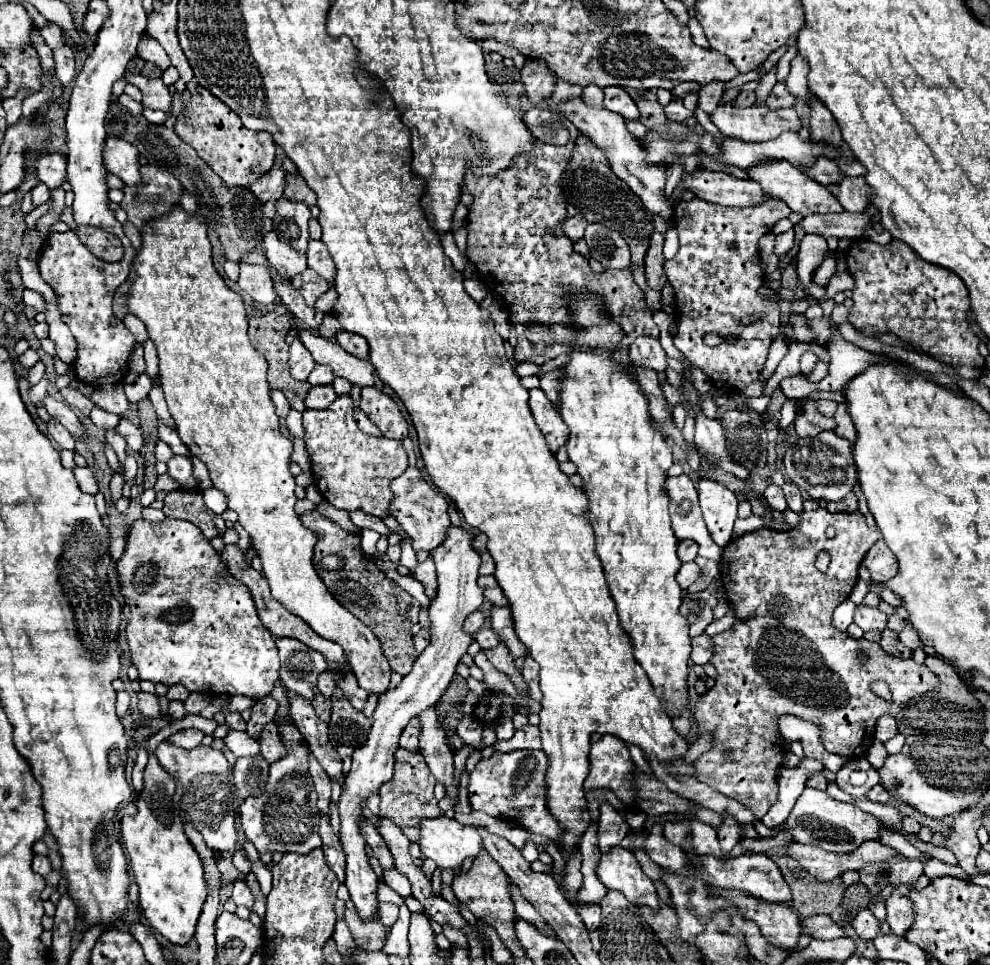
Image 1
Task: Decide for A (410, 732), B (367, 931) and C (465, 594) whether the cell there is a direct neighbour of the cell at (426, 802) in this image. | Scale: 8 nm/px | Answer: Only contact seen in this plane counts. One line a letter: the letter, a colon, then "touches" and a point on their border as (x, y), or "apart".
A: touches (408, 750)
B: apart
C: touches (393, 771)

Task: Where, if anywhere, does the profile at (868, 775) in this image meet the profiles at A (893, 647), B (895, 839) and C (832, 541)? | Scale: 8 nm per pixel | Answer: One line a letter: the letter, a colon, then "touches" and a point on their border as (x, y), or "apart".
A: apart
B: apart
C: touches (856, 758)

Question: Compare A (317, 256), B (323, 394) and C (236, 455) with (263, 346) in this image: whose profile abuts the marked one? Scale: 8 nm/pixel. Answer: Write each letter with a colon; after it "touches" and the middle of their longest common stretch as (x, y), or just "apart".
A: apart
B: touches (306, 394)
C: touches (259, 352)

